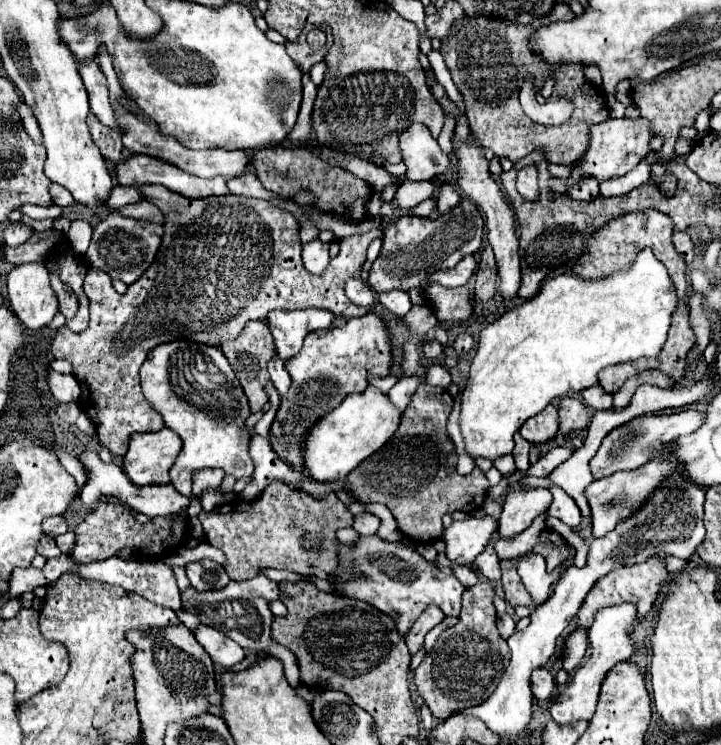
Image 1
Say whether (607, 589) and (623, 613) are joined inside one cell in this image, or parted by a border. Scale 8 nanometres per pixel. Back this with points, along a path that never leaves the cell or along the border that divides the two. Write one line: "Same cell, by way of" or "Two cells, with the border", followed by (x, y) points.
Two cells, with the border (587, 629), (589, 629), (589, 627), (593, 624), (594, 616), (600, 608), (618, 605), (621, 603), (634, 603), (637, 606), (638, 622)

